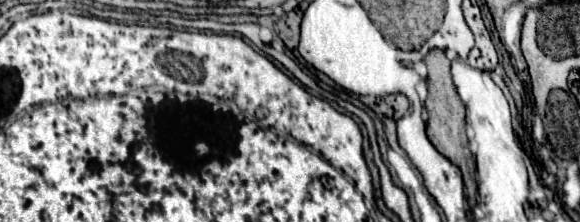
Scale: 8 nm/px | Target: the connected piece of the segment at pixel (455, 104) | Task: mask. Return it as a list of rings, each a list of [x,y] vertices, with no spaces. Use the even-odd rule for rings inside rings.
[[[435,48],[425,56],[425,64],[429,68],[429,76],[427,76],[429,96],[425,102],[425,108],[429,112],[427,136],[429,136],[431,144],[435,144],[435,148],[439,148],[439,152],[443,152],[443,156],[447,156],[453,164],[459,164],[459,168],[463,172],[463,182],[467,188],[467,198],[473,204],[475,196],[477,196],[477,182],[475,182],[475,174],[473,174],[473,156],[467,148],[467,136],[465,136],[465,106],[459,100],[459,94],[455,90],[455,84],[451,80],[451,72],[449,72],[451,60],[445,56],[445,50]]]

